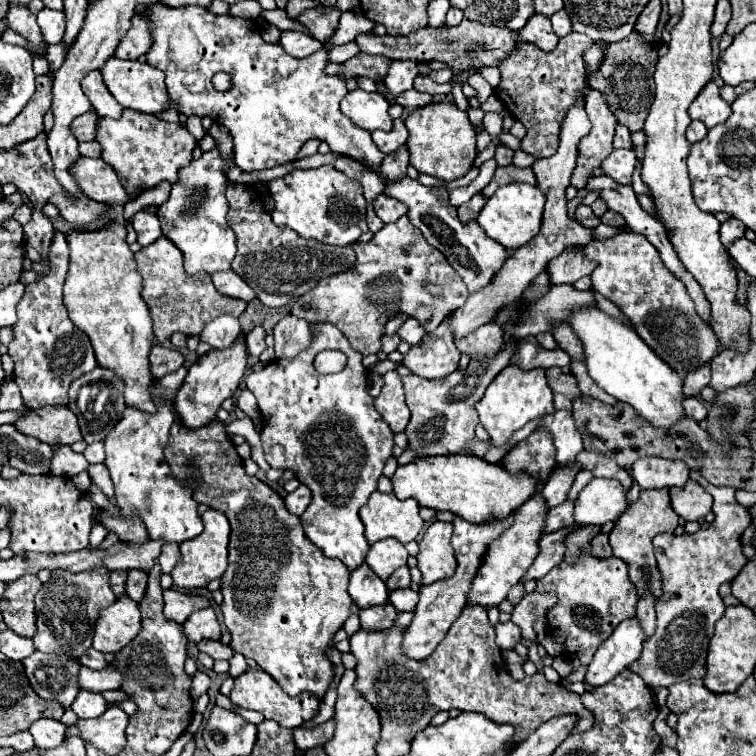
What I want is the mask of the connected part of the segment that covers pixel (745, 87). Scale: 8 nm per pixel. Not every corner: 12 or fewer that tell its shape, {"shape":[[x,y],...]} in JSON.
{"shape":[[750,82],[722,86],[720,96],[732,104],[740,94],[752,90]]}

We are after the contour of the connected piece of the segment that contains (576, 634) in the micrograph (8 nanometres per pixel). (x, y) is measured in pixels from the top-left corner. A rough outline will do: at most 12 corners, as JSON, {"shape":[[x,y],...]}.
{"shape":[[600,528],[566,534],[566,556],[536,582],[556,594],[548,634],[592,662],[636,614],[622,560],[596,558]]}

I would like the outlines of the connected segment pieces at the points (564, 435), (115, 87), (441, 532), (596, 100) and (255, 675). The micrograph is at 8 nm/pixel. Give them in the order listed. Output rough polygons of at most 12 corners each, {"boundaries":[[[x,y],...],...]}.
{"boundaries":[[[558,410],[540,420],[550,432],[556,462],[574,462],[582,438],[574,418]],[[110,58],[100,70],[124,108],[170,108],[164,72]],[[436,520],[416,558],[422,586],[450,578],[452,524]],[[602,94],[586,96],[592,130],[578,144],[572,182],[614,150],[618,122]],[[264,670],[234,680],[232,704],[282,728],[312,720],[322,700],[290,698]]]}

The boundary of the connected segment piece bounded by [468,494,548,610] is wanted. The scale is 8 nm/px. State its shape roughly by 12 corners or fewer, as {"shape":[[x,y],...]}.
{"shape":[[540,494],[482,558],[470,606],[506,600],[538,554],[548,508]]}

